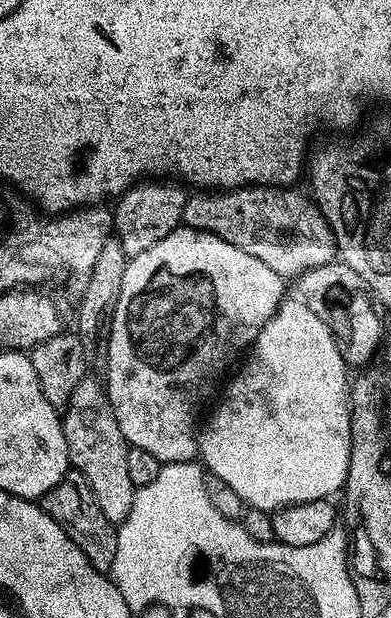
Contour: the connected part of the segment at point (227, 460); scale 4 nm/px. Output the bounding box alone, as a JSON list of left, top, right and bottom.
[198,300,350,512]

